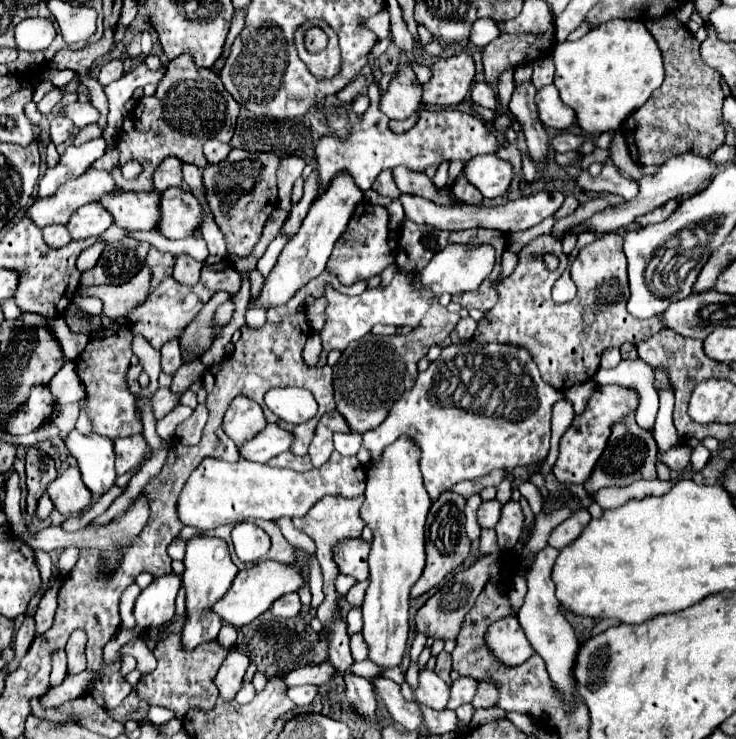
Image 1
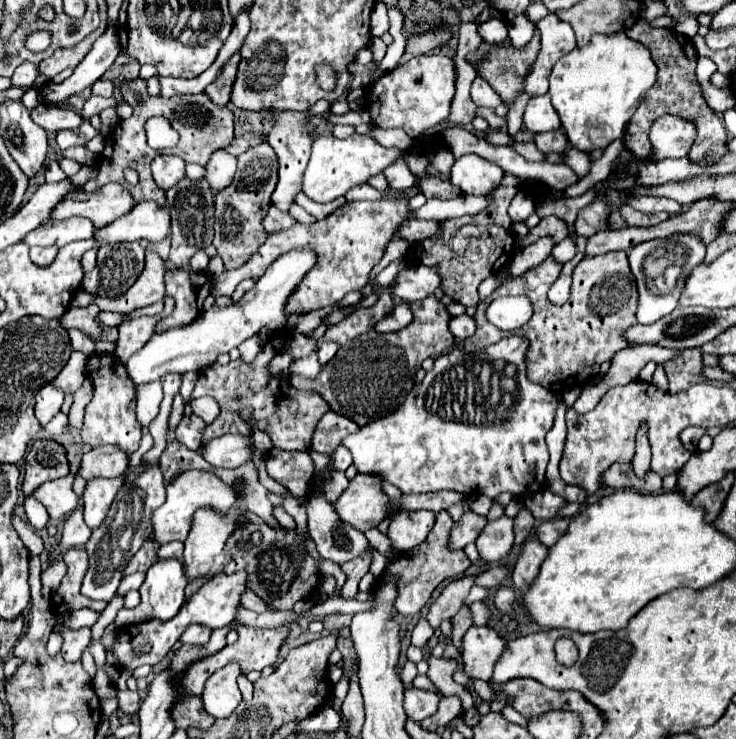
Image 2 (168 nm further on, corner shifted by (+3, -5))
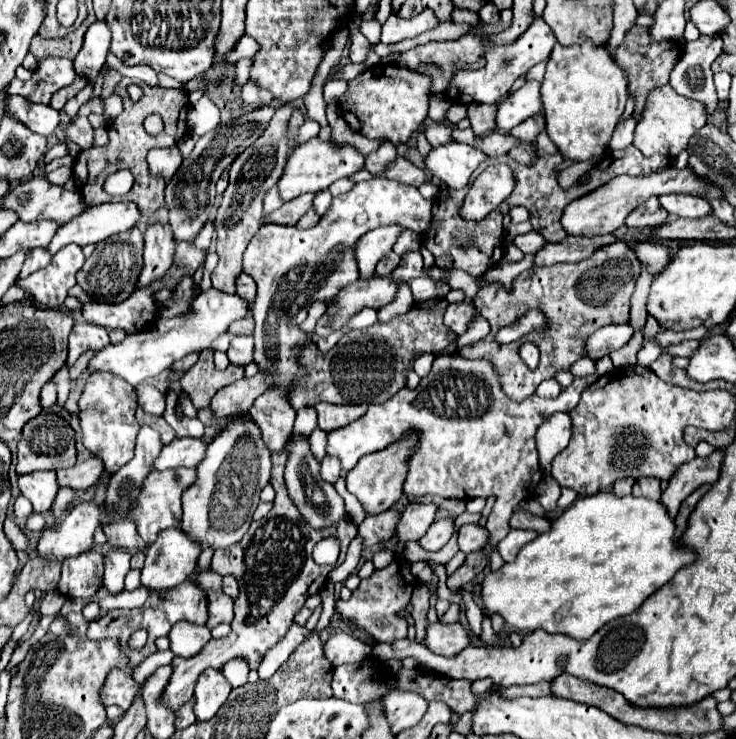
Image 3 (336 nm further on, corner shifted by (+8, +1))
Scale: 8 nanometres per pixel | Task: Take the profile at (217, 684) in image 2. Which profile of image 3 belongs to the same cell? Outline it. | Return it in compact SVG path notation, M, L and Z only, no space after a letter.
M205 669L195 685L195 715L199 721L209 721L231 693L229 681L221 671Z

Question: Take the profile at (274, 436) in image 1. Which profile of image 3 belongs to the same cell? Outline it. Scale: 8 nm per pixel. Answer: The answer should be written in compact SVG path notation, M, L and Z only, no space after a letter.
M173 439L165 445L153 463L155 471L171 467L195 467L205 457L207 445L203 439Z

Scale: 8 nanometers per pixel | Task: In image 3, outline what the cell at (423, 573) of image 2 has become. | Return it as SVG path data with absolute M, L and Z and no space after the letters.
M397 557L389 567L375 569L371 577L363 579L361 585L353 591L349 601L337 599L337 613L343 619L353 621L355 625L363 627L367 633L371 633L379 643L397 641L407 637L407 621L401 619L397 613L409 603L411 593L417 585L417 577L411 573L411 563L403 557Z

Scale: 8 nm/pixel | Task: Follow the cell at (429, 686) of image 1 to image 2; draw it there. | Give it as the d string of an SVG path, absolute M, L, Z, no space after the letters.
M412 687L404 693L404 711L410 719L422 721L422 719L436 713L438 701L440 701L440 697L438 697L436 691L426 691L426 689Z

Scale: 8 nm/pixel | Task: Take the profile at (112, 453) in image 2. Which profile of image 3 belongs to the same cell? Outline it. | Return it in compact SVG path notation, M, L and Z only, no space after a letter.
M93 457L89 461L77 463L69 469L57 469L57 485L69 487L75 491L85 491L97 483L101 473L103 473L103 463L101 463L101 459Z

